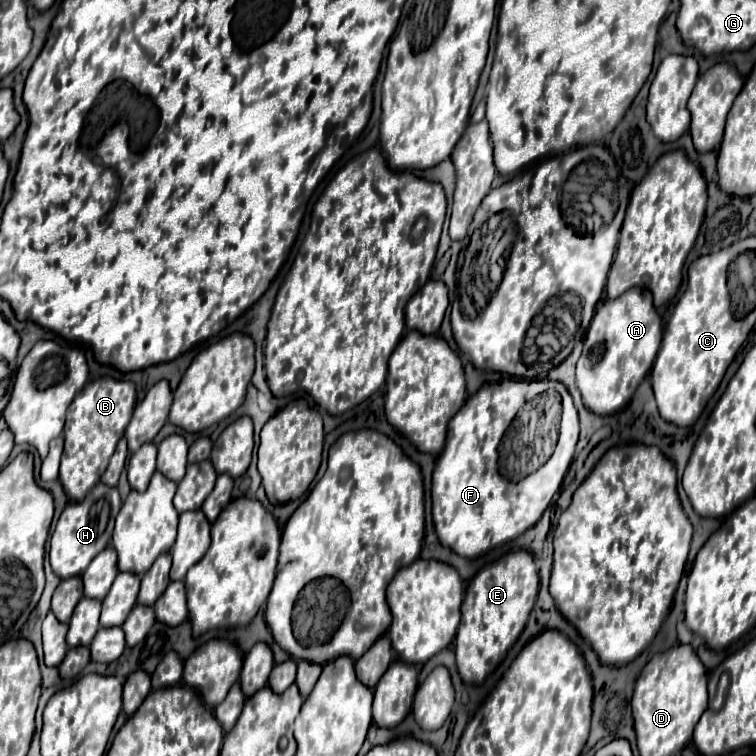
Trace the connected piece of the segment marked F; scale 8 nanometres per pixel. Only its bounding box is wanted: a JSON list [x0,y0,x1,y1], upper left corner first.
[432,380,578,558]

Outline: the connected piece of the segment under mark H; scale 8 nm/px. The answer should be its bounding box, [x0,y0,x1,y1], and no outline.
[48,484,120,580]

